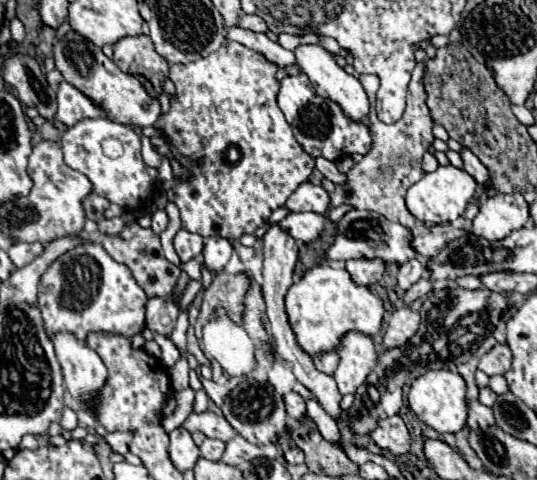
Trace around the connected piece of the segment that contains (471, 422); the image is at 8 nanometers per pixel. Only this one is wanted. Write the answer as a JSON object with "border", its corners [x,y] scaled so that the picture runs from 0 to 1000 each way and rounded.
{"border":[[[877,838],[873,842],[873,871],[870,871],[870,888],[877,896],[892,896],[892,892],[911,892],[914,883],[922,883],[918,871],[918,854],[899,846],[896,838]]]}

